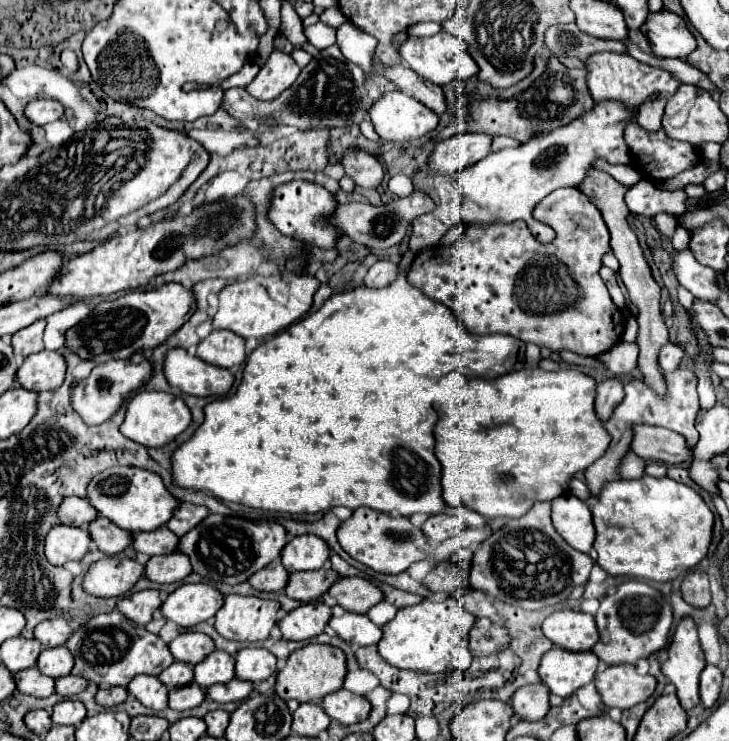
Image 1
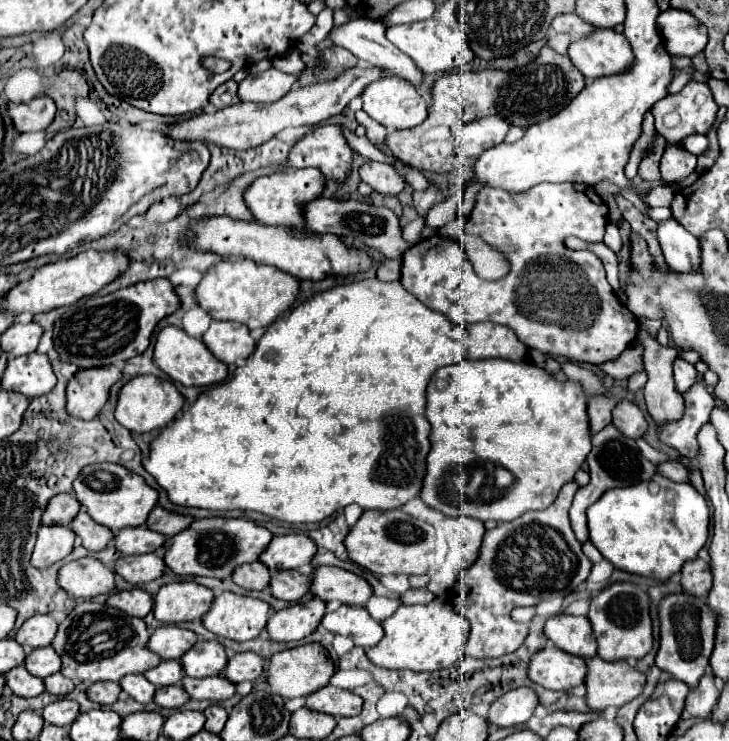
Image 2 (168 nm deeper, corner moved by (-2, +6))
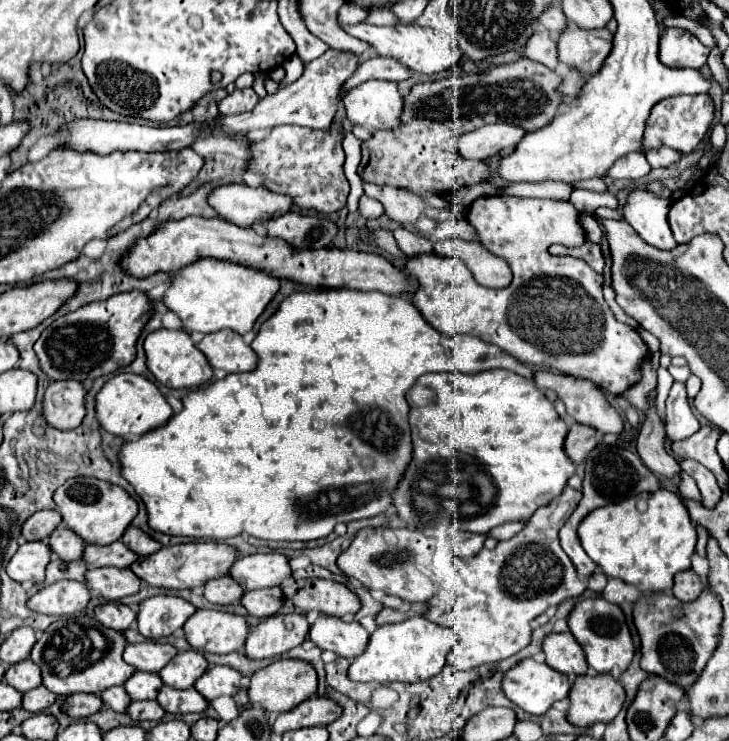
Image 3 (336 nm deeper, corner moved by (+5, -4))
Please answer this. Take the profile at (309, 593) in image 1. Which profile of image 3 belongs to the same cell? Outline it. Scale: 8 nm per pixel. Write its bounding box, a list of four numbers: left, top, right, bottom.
[241,587,285,617]

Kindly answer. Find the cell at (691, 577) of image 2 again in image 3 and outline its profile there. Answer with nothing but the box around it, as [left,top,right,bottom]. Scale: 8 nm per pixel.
[673,569,703,601]

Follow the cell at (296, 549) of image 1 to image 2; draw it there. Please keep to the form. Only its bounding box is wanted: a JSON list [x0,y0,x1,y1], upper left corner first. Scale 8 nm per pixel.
[258,535,318,573]

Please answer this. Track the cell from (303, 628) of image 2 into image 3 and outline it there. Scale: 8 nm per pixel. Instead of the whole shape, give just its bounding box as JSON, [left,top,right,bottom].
[245,613,309,659]

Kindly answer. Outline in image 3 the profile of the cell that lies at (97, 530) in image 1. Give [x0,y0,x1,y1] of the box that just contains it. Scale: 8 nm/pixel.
[49,525,85,561]

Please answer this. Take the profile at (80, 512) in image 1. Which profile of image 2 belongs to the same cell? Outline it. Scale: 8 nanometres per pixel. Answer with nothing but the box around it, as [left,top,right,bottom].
[42,495,80,525]

